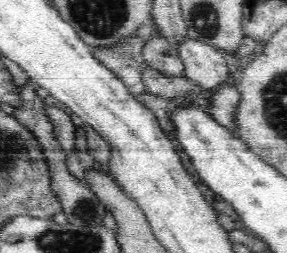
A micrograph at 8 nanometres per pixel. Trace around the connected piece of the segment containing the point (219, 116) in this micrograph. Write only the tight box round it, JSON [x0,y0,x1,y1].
[211,85,241,138]

